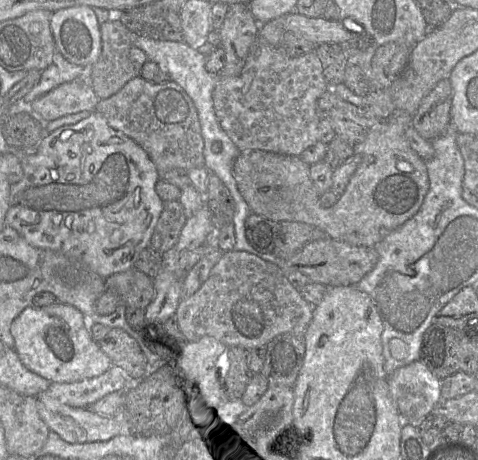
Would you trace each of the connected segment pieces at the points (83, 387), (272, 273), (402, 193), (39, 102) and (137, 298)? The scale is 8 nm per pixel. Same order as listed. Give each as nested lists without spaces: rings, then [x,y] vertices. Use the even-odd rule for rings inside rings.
[[[112,366],[94,378],[73,383],[51,383],[46,392],[62,404],[84,409],[110,393],[128,390],[128,384],[126,372]]]
[[[225,251],[223,252],[219,261],[214,265],[211,269],[208,279],[204,282],[204,284],[191,296],[184,297],[176,310],[175,316],[178,321],[179,328],[182,334],[185,337],[185,340],[188,342],[197,341],[204,336],[211,336],[221,343],[223,343],[226,347],[239,346],[243,347],[246,350],[251,350],[254,348],[265,347],[266,344],[272,340],[274,337],[281,334],[293,334],[295,336],[304,336],[304,333],[311,322],[313,316],[314,306],[304,300],[299,291],[297,291],[288,281],[284,272],[274,263],[267,262],[258,258],[257,256],[250,254],[245,251]]]
[[[403,110],[377,124],[367,132],[364,140],[354,146],[358,166],[337,201],[328,208],[321,206],[320,196],[310,178],[310,165],[299,156],[286,156],[263,150],[239,153],[232,166],[237,188],[252,213],[275,222],[298,221],[322,230],[329,238],[354,246],[374,247],[385,236],[399,228],[419,210],[429,188],[425,161],[411,148],[405,130],[413,115]]]
[[[73,80],[55,87],[31,104],[49,122],[81,111],[93,112],[99,101],[88,80]]]
[[[134,267],[109,276],[105,282],[106,288],[114,290],[126,307],[145,309],[155,296],[153,279]]]

